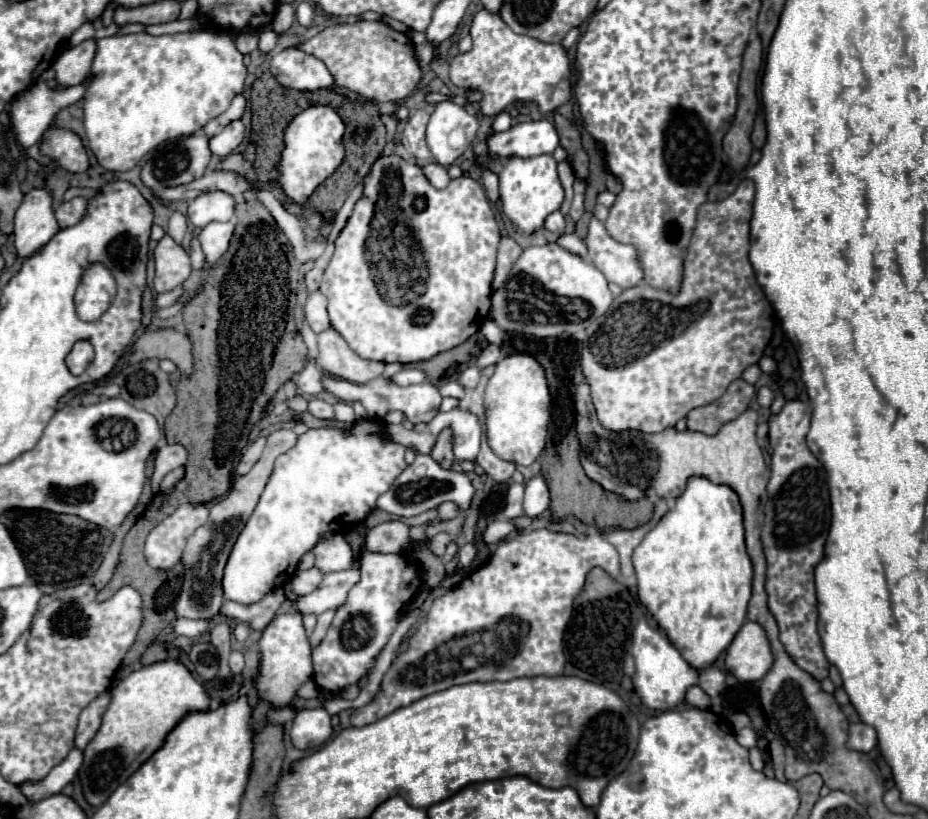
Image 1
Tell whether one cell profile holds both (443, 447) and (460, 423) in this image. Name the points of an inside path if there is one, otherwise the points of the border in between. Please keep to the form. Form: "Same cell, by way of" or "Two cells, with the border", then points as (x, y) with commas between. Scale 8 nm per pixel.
Two cells, with the border (437, 435), (445, 427), (450, 427), (452, 429), (453, 451), (456, 462)

